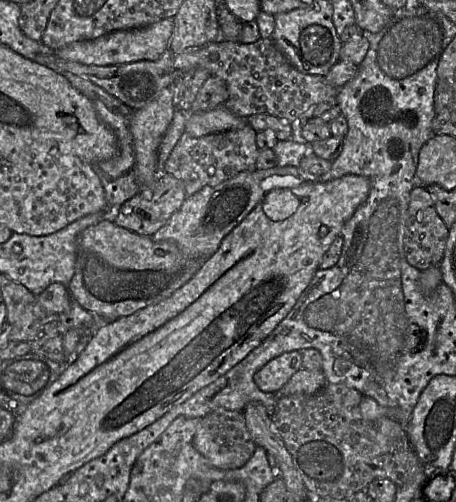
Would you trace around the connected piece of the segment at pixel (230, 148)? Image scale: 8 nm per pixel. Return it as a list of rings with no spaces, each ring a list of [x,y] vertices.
[[[248,123],[236,130],[201,137],[185,132],[173,148],[163,171],[183,182],[187,196],[206,186],[217,186],[242,171],[257,170],[256,161],[260,149],[256,143],[256,135],[257,131]]]

